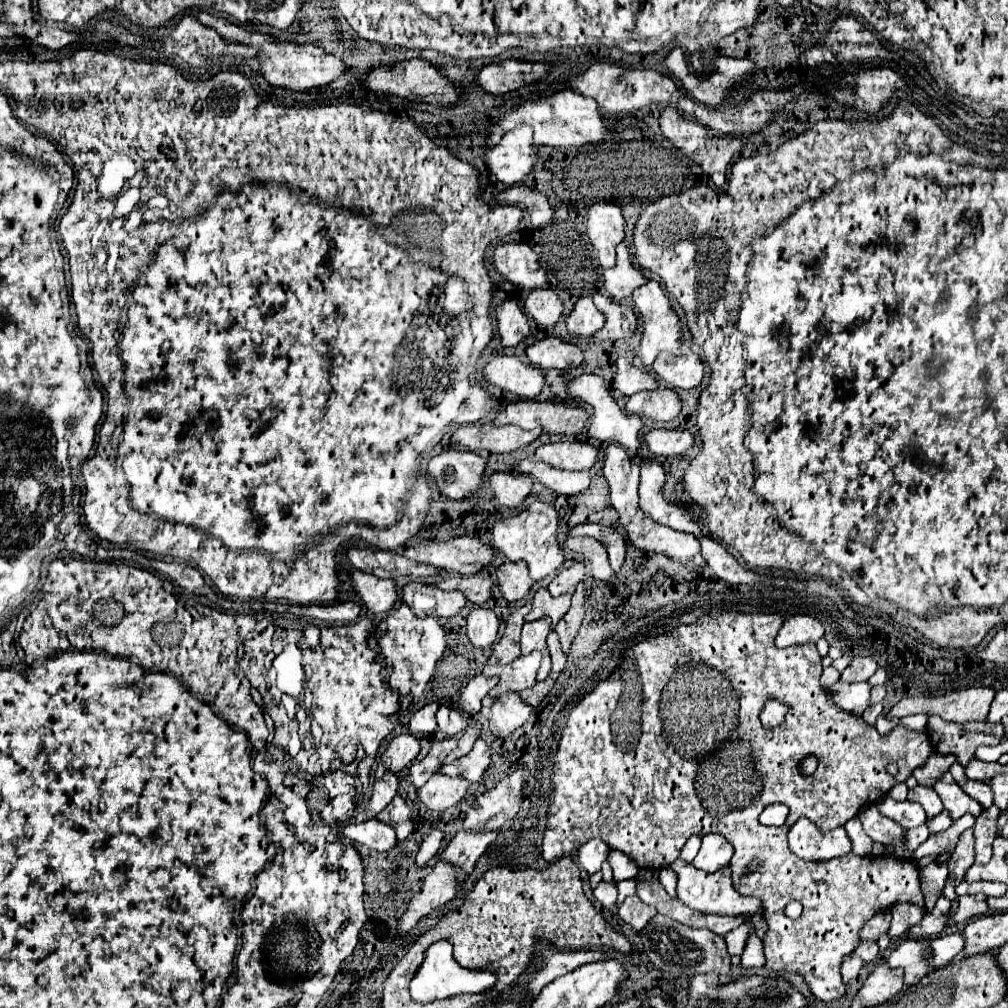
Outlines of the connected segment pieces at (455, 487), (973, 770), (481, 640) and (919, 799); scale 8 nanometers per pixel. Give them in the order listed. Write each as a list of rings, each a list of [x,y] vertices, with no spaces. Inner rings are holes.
[[[446,451],[428,463],[430,477],[450,499],[476,497],[482,489],[484,469],[486,459],[472,451]]]
[[[972,759],[972,761],[964,767],[968,779],[978,779],[978,781],[986,781],[986,783],[990,781],[990,777],[996,775],[998,769],[1000,769],[998,765],[984,763],[984,761],[978,761],[978,759]],[[992,767],[994,767],[994,769],[992,769]]]
[[[476,607],[470,611],[466,617],[466,627],[468,627],[468,639],[474,647],[490,647],[496,641],[498,635],[498,617],[492,609],[486,607]]]
[[[916,785],[914,789],[908,791],[908,801],[920,803],[920,805],[926,809],[926,813],[928,813],[930,819],[936,817],[936,815],[944,809],[940,797],[938,797],[930,787],[922,787],[922,785]]]

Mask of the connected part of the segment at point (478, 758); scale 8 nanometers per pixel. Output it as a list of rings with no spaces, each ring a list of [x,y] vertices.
[[[478,739],[468,755],[460,757],[458,761],[454,761],[450,765],[442,765],[440,771],[446,775],[458,775],[470,783],[476,783],[476,781],[480,781],[480,777],[484,775],[488,765],[490,765],[490,749],[484,739]]]

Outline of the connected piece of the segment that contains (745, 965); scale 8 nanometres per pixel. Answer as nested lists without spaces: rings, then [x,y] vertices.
[[[754,931],[750,933],[750,939],[748,939],[748,945],[742,953],[742,963],[740,965],[742,965],[742,969],[754,969],[754,967],[764,967],[766,965],[762,941],[756,937]]]

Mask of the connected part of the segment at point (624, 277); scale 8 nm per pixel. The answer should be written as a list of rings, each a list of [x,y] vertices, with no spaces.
[[[618,245],[616,253],[618,253],[616,267],[604,269],[602,277],[604,277],[604,289],[606,289],[606,293],[612,299],[622,301],[622,299],[630,297],[632,291],[638,289],[640,285],[644,285],[648,279],[642,275],[642,271],[638,267],[634,267],[632,255],[630,255],[630,251],[628,251],[626,245]]]

